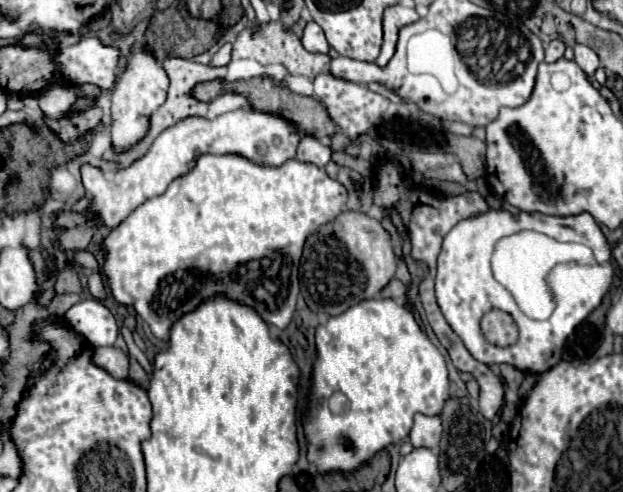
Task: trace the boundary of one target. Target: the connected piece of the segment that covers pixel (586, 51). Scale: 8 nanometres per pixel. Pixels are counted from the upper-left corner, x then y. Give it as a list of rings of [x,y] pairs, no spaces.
[[[576,44],[576,46],[574,46],[574,62],[576,62],[588,76],[592,76],[592,74],[596,72],[598,64],[600,64],[596,52],[594,52],[592,48],[584,46],[584,44]]]

